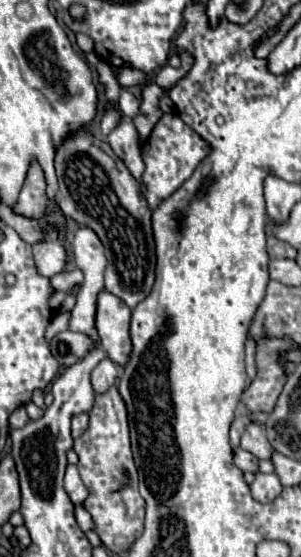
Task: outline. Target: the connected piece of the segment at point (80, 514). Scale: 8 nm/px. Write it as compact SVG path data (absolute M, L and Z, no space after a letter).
M77 507L77 509L75 509L75 517L77 517L79 527L81 527L85 533L93 529L93 519L91 519L91 515L89 515L83 507Z

